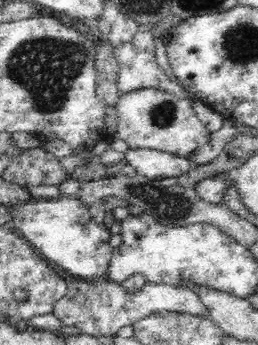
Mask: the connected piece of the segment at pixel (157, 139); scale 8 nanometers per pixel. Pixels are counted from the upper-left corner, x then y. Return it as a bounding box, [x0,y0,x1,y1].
[116,88,213,158]

